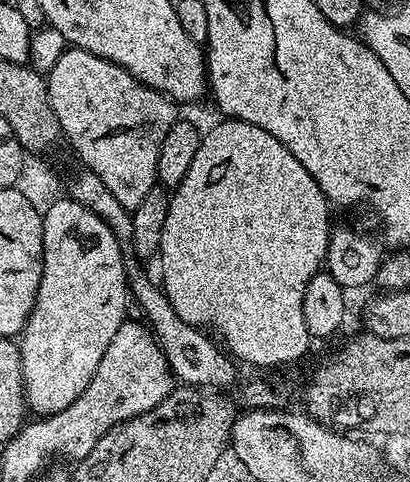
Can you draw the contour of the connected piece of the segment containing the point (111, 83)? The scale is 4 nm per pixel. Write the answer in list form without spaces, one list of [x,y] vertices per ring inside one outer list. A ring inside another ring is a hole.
[[[69,47],[59,57],[59,61],[55,61],[47,73],[47,82],[49,104],[51,109],[55,109],[55,117],[59,117],[64,142],[69,142],[74,153],[85,162],[84,170],[99,177],[112,196],[131,213],[157,183],[157,162],[163,137],[167,137],[167,129],[171,129],[171,125],[179,118],[178,104],[169,96],[131,77],[127,69],[78,47]]]

